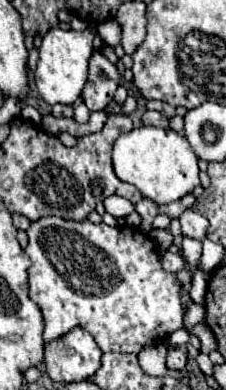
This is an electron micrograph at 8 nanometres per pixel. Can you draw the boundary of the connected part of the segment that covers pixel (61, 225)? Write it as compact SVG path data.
M46 216L30 224L26 230L26 254L32 260L28 270L30 298L40 306L46 328L44 342L64 336L70 328L82 326L94 334L102 352L132 352L138 354L148 344L160 344L174 330L182 328L184 304L180 298L180 284L176 276L160 266L154 242L132 226L108 226L104 222L92 224L90 220L64 220Z

